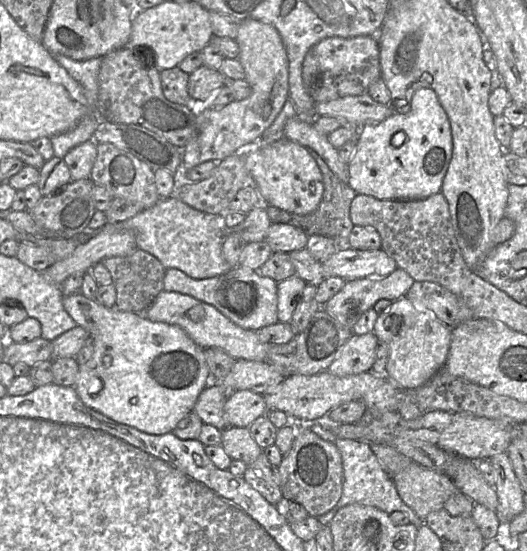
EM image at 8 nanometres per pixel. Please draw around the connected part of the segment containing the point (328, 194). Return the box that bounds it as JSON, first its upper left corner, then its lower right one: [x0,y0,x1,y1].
[265,149,357,246]

